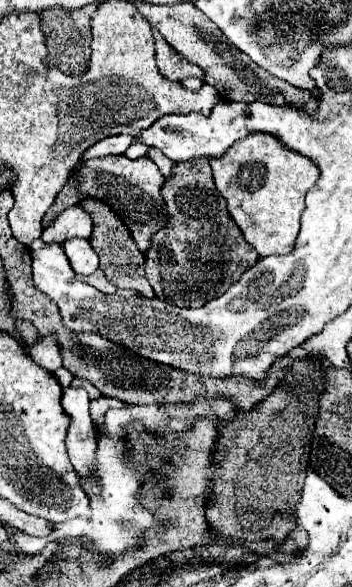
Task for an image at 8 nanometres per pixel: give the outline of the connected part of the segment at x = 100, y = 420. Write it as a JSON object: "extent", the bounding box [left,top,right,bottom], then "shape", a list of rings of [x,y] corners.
{"extent":[91,397,129,431],"shape":[[[99,397],[95,401],[91,401],[91,419],[97,431],[105,429],[105,413],[107,409],[125,409],[129,407],[127,403],[119,401],[119,399],[109,399],[109,397]]]}

